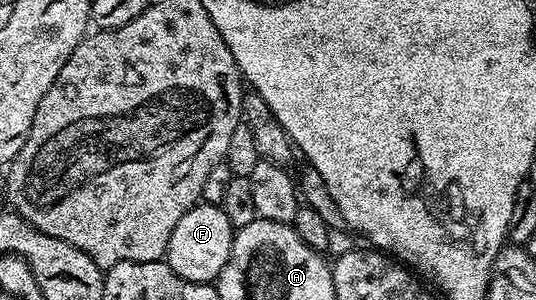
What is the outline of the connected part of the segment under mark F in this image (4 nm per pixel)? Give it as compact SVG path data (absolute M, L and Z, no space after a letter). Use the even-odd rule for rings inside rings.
M200 203L185 211L185 215L181 215L180 221L177 222L177 227L173 227L165 260L173 267L173 271L177 271L177 275L190 281L211 283L225 267L234 238L235 229L229 223L223 208Z

